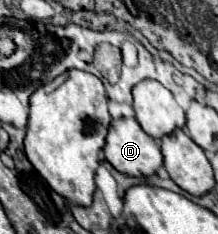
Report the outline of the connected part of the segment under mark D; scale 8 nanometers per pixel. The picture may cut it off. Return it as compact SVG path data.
M134 118L112 120L106 136L104 156L118 172L136 178L154 176L158 168L164 166L158 144Z

